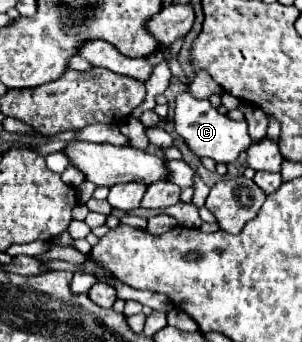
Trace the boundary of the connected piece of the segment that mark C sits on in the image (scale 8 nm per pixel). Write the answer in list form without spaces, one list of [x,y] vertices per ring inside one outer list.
[[[188,88],[180,94],[176,94],[176,108],[174,108],[174,128],[176,132],[186,140],[190,150],[202,158],[210,156],[216,162],[232,162],[238,158],[240,152],[244,152],[252,144],[252,136],[248,134],[246,120],[236,122],[228,116],[220,114],[208,100],[196,98]]]

